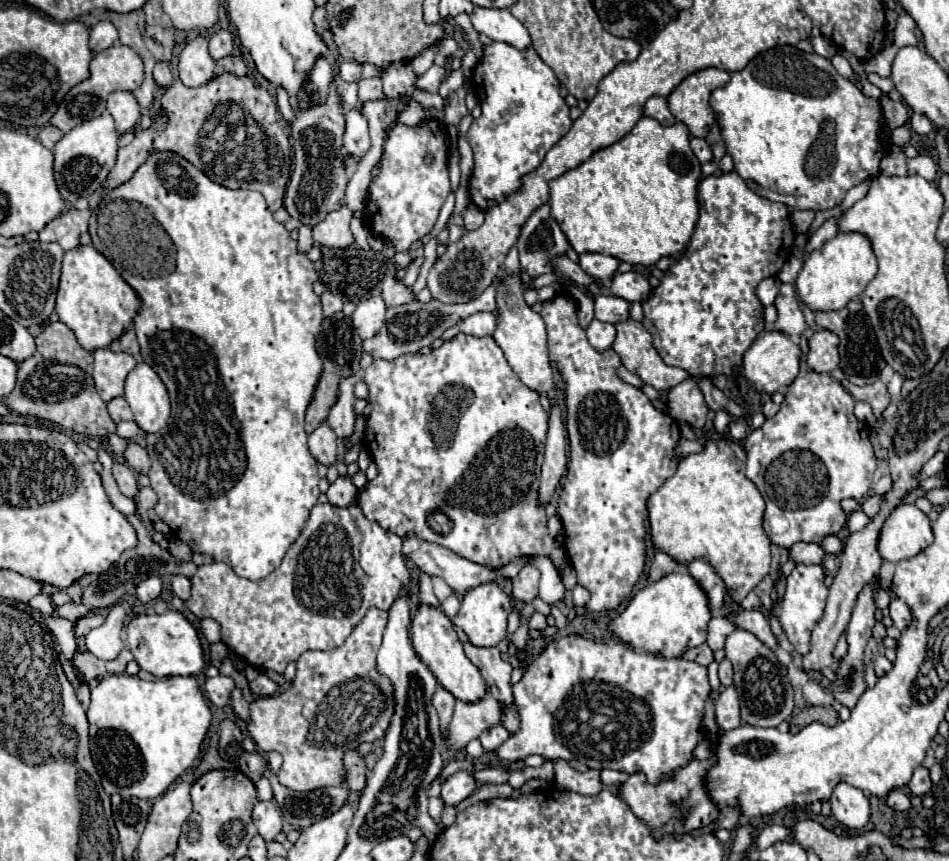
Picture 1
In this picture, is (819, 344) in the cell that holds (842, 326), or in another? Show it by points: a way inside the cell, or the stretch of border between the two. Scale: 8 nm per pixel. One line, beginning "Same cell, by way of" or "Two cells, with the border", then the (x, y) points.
Two cells, with the border (818, 329), (830, 330), (831, 332), (835, 332), (836, 337), (839, 337), (840, 344), (838, 349), (840, 354), (840, 367)

